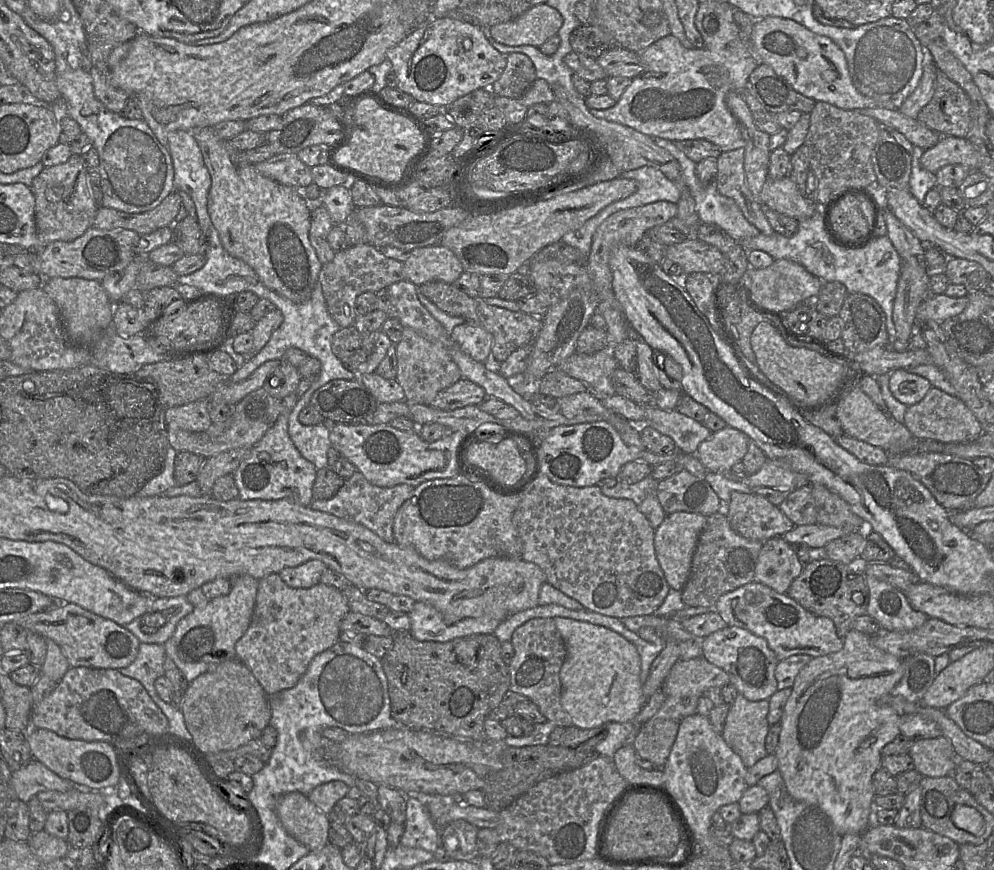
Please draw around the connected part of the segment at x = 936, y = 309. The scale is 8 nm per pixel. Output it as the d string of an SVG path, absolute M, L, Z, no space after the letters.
M946 294L930 295L916 310L916 322L929 320L941 324L943 321L960 314L968 304L968 296L949 297Z

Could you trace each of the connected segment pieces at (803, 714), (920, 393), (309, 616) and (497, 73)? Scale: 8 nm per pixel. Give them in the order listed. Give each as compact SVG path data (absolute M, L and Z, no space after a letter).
M851 629L844 638L844 644L840 651L825 656L812 658L797 674L792 692L786 702L784 711L780 720L781 732L777 748L774 752L778 760L778 771L783 777L786 788L791 797L797 801L804 802L808 805L818 808L832 822L836 830L841 834L862 834L872 825L873 813L875 810L874 799L876 797L872 777L875 772L882 768L882 749L898 735L900 735L899 719L900 716L894 709L887 705L879 705L879 700L890 694L892 689L901 680L904 673L903 658L894 656L877 648L872 637L861 633L855 629Z
M905 369L890 373L890 391L901 403L911 406L920 402L932 388L928 379Z
M272 573L259 580L254 612L250 625L235 645L236 658L244 663L267 695L294 687L306 672L312 659L339 641L340 622L350 612L340 590L323 583L310 588L292 588Z
M449 15L430 19L387 51L387 58L398 79L398 89L415 100L447 106L458 98L480 89L490 88L501 76L507 55L496 50L480 26L470 20Z

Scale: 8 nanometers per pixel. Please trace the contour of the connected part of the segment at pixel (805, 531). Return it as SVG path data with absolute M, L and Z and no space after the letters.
M799 525L782 535L789 544L802 543L810 548L824 548L829 542L852 533L852 529L842 529L826 525Z

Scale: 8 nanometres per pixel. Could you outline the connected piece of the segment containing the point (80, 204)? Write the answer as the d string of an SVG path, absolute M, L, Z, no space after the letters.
M72 154L63 164L44 167L30 189L35 197L36 244L28 251L39 252L55 241L73 241L92 227L99 207L93 199L80 155Z

